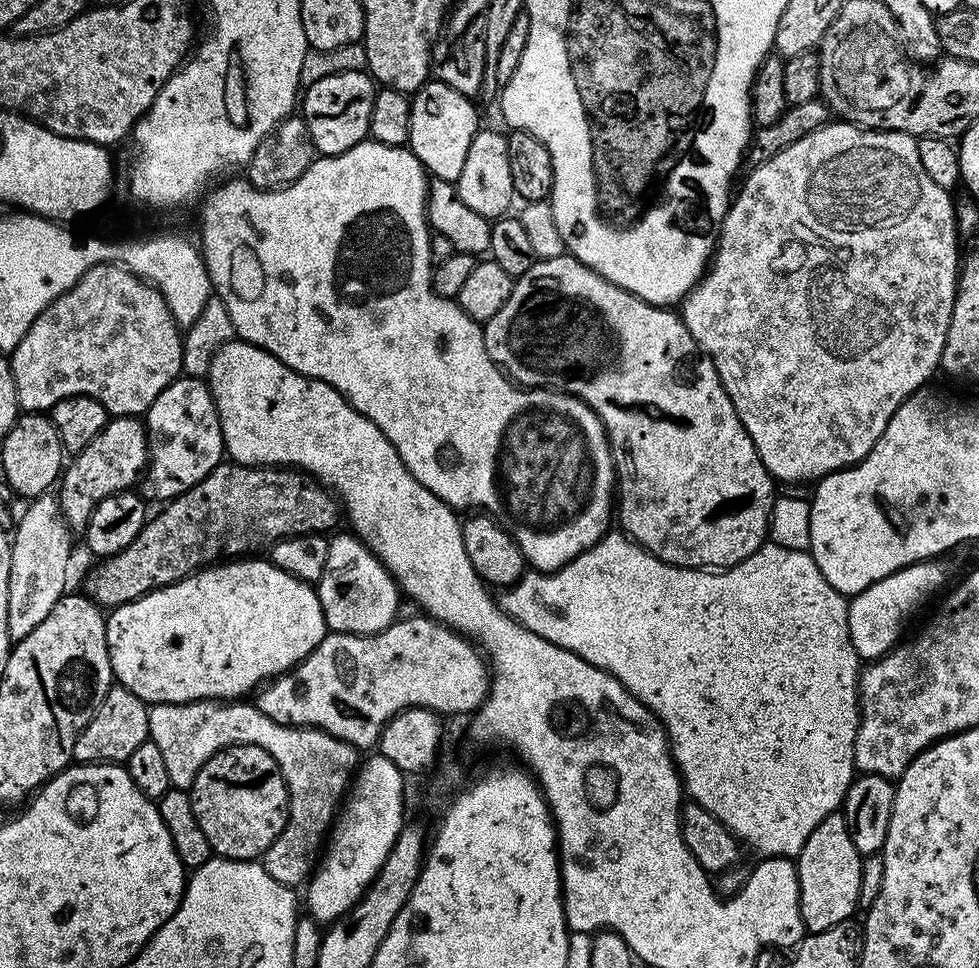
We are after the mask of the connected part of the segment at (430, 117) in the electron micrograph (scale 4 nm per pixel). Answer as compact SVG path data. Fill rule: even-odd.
M435 78L429 79L411 97L411 101L410 138L407 147L435 179L454 182L458 174L462 174L466 154L470 151L470 142L474 142L474 134L478 131L473 101Z

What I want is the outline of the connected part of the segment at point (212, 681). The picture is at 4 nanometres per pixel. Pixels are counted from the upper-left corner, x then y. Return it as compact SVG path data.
M236 558L231 562L220 562L215 566L201 568L200 571L192 573L192 575L186 577L184 580L178 581L176 584L171 584L165 588L159 588L150 594L146 594L142 598L138 598L134 602L111 609L106 616L106 642L108 643L108 653L110 654L110 666L112 667L113 677L118 681L119 687L128 688L134 694L138 694L138 698L142 698L145 704L149 706L154 704L189 704L195 700L214 700L217 702L239 701L241 698L247 697L244 695L246 695L248 691L251 693L253 690L259 689L265 682L275 677L282 676L292 668L295 668L297 664L301 664L301 662L316 649L318 642L322 642L324 635L326 635L326 625L324 623L324 615L322 614L322 606L320 605L317 589L313 587L311 583L294 578L290 574L286 574L281 568L277 568L275 564L264 558Z

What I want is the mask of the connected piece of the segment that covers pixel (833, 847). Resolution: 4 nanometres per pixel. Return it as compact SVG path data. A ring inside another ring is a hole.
M835 811L822 818L794 860L800 891L800 913L808 932L830 930L830 926L847 924L855 917L852 915L858 912L862 866L863 859L854 846L854 838L850 838L843 815Z

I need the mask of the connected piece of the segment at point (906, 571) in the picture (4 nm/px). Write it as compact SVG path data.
M917 562L898 570L851 597L848 605L848 629L850 642L861 661L871 662L891 652L901 643L904 623L912 611L944 580L944 568L940 562Z

